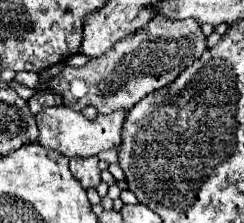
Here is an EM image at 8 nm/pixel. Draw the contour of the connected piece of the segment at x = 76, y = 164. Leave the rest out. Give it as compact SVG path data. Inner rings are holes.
M96 156L94 158L72 158L70 172L84 186L84 190L100 184L100 168L98 168Z

